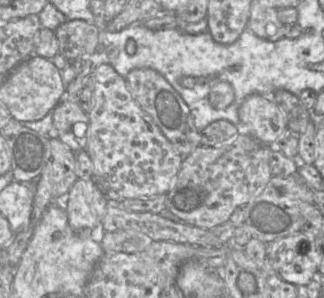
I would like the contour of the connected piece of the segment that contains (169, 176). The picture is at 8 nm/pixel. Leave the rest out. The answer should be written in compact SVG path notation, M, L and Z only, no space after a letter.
M108 62L95 66L92 75L95 87L93 106L88 114L90 129L85 151L93 163L94 182L110 203L168 194L183 157L135 102L125 78Z

